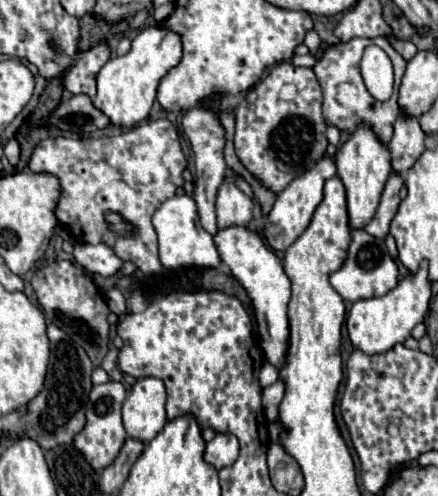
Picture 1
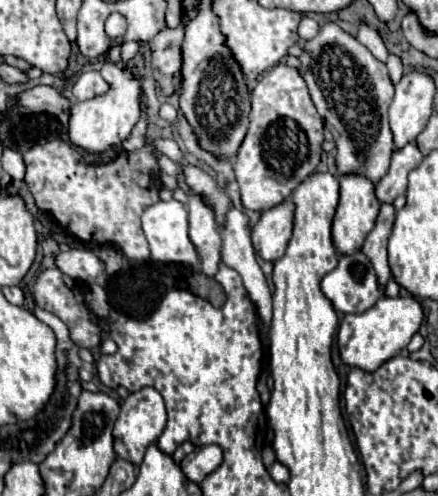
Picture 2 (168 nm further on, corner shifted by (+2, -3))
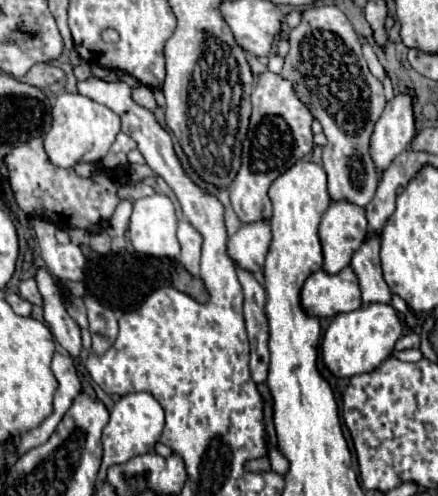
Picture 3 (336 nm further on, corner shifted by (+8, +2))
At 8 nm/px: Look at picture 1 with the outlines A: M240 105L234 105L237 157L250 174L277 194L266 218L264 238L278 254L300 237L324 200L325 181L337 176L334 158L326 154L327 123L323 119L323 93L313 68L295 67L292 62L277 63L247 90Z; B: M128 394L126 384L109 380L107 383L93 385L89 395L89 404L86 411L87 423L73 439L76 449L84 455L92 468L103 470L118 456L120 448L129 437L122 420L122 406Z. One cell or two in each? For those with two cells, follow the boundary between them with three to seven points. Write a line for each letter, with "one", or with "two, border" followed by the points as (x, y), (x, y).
A: two, border (326, 154), (306, 171), (296, 176), (277, 194)
B: one

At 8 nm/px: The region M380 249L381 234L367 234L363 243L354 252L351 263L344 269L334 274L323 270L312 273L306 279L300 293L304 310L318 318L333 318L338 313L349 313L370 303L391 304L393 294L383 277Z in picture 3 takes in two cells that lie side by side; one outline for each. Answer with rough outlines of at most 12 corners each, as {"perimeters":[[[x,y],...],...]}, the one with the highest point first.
{"perimeters":[[[367,234],[349,263],[362,306],[391,304],[381,234]],[[350,264],[312,273],[302,287],[304,310],[333,318],[363,307]]]}

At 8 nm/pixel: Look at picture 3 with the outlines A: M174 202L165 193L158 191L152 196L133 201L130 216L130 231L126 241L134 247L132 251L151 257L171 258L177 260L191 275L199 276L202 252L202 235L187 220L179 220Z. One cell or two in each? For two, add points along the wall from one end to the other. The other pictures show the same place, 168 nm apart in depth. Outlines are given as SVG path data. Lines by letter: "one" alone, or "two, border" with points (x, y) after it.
A: two, border (179, 220), (176, 224), (176, 238), (180, 248), (177, 259)

